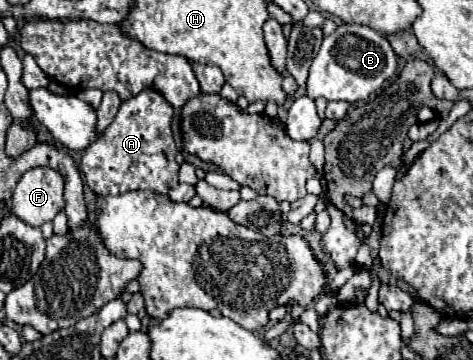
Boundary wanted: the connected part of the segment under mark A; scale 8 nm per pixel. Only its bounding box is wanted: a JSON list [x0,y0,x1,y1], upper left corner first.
[79,90,179,196]

